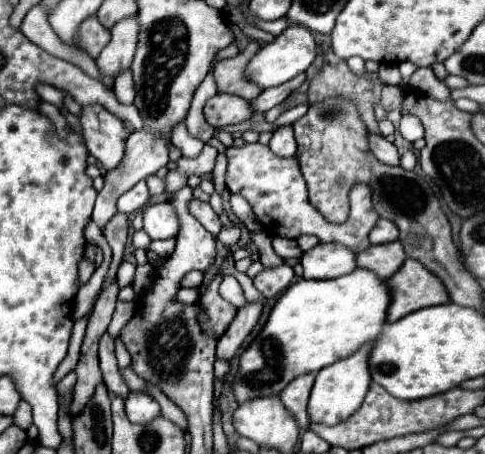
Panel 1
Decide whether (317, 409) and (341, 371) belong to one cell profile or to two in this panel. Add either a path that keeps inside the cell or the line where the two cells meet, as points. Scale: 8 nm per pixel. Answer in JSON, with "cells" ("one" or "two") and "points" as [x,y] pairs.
{"cells":"one","points":[[330,396]]}

